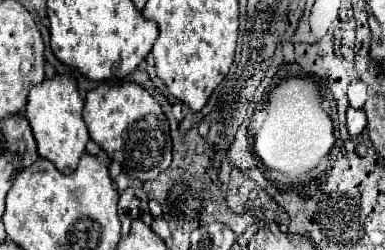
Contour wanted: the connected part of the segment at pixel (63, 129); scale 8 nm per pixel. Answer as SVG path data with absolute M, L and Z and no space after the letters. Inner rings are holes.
M73 76L45 78L41 84L29 90L25 118L33 128L39 156L51 160L63 174L69 174L77 168L79 156L85 152L85 144L89 140L89 132L81 118L81 112L83 112L83 100L79 96L77 80Z

